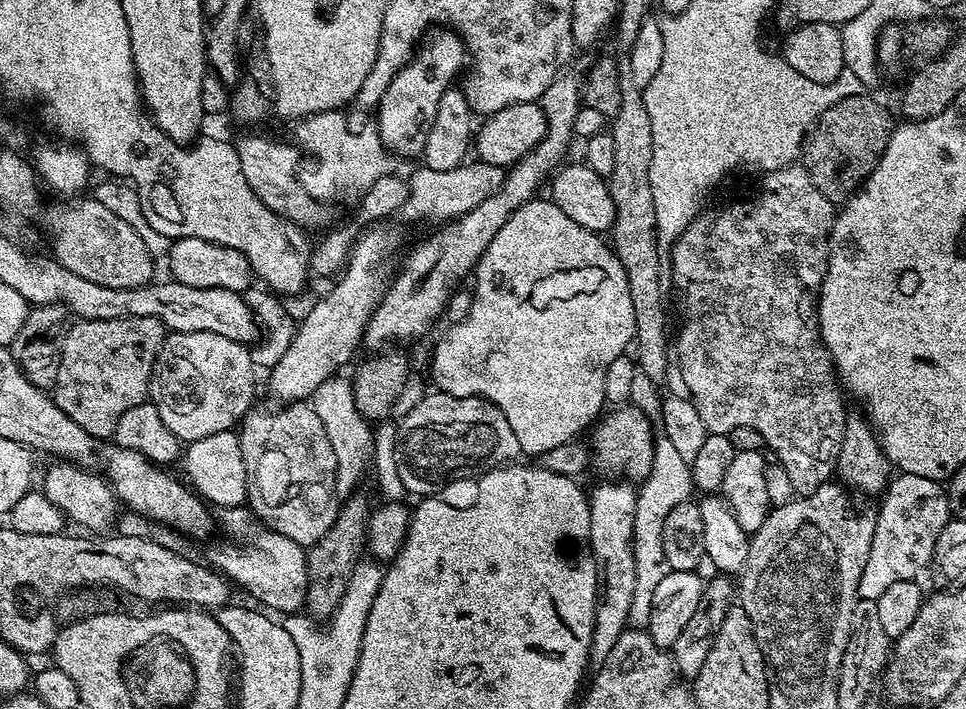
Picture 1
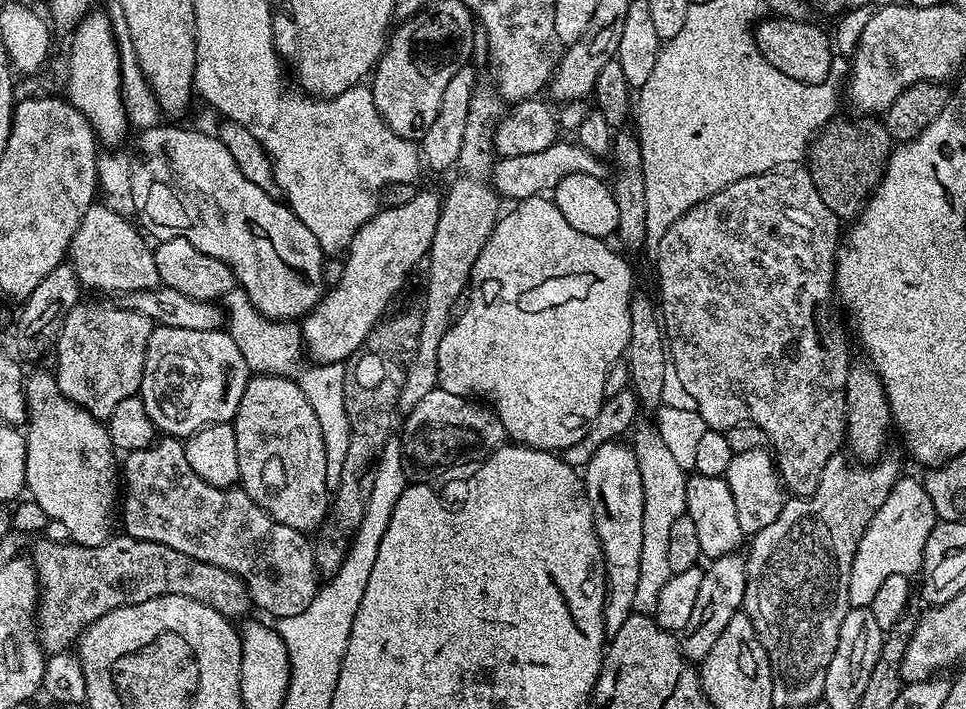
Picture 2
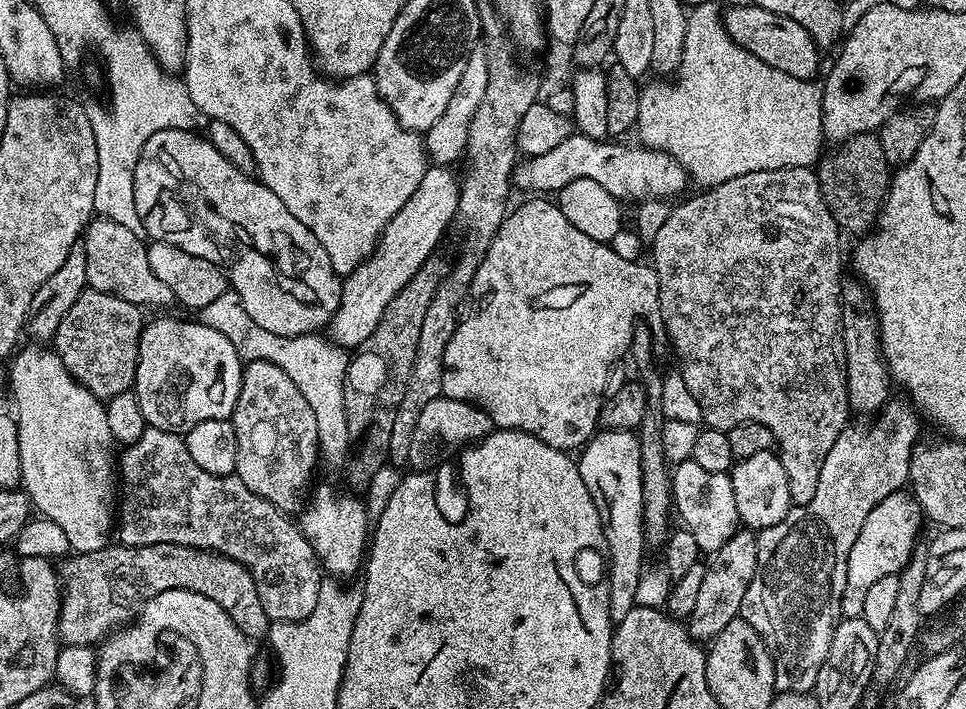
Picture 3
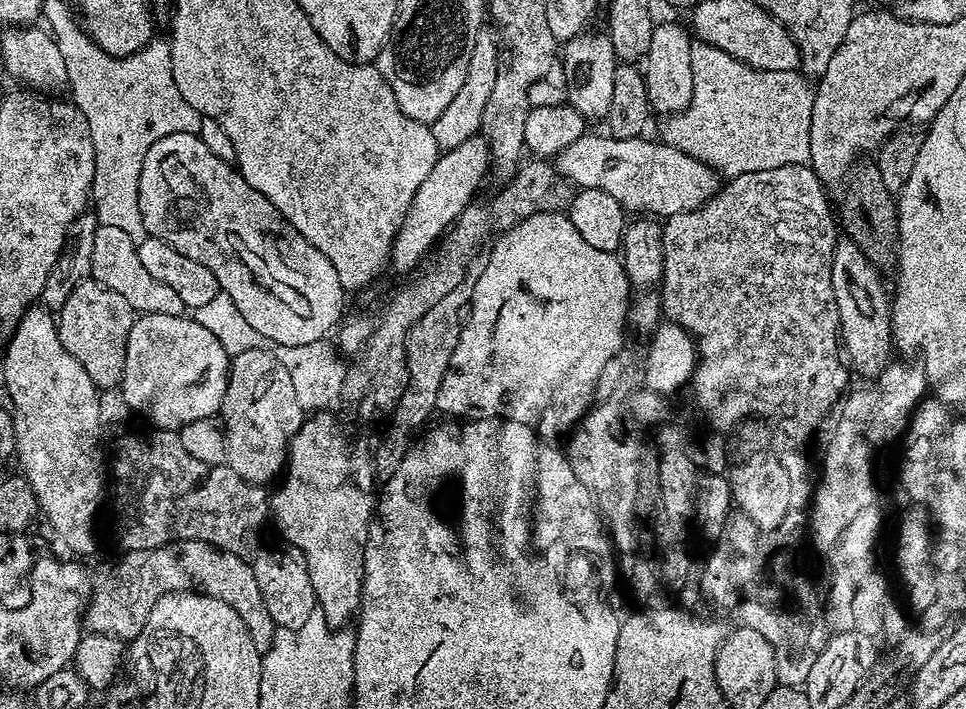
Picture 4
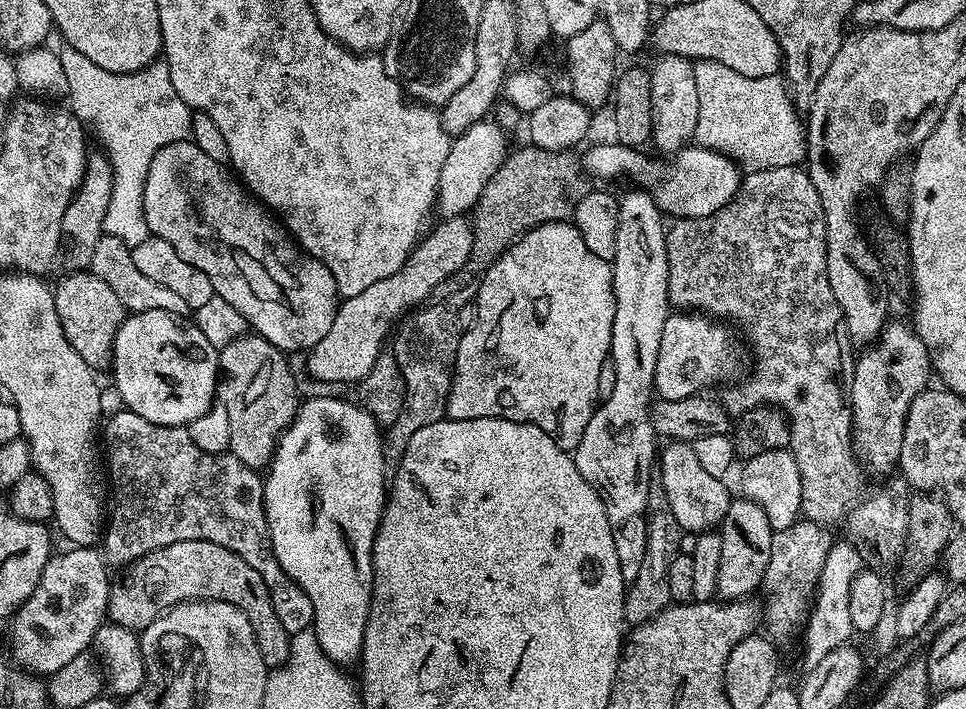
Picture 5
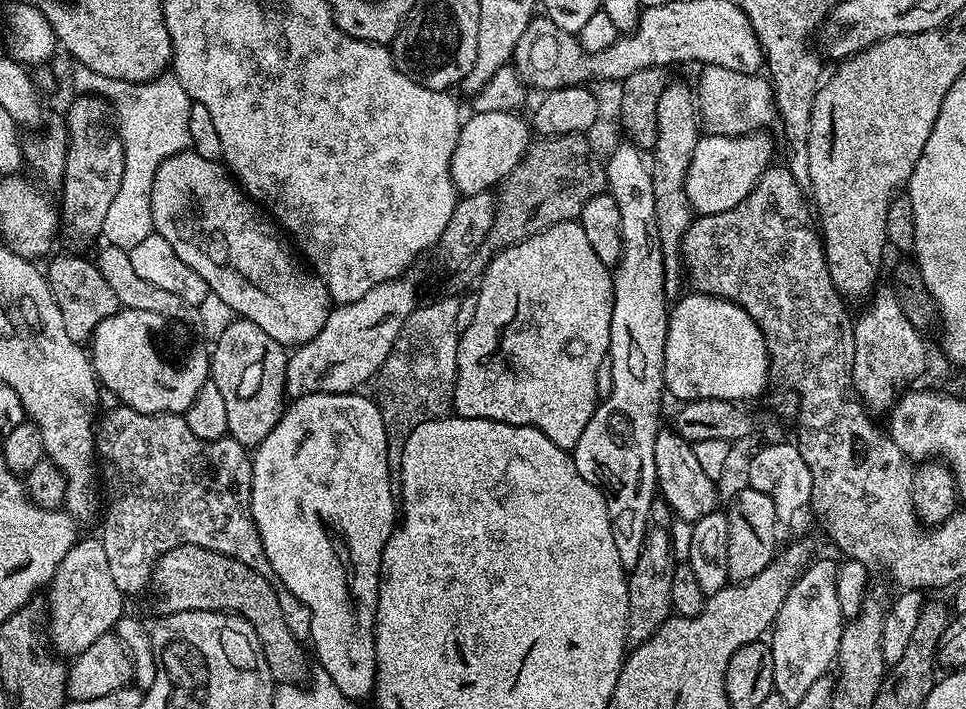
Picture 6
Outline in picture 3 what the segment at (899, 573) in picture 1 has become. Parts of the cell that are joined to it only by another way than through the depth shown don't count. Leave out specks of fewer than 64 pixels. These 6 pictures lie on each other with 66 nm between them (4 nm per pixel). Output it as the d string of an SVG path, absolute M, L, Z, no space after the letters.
M901 490L891 492L870 514L866 514L866 522L862 522L862 530L858 534L858 542L850 546L850 558L846 566L846 590L840 599L840 611L845 617L860 616L862 602L866 602L866 590L878 582L878 578L886 578L900 573L918 547L916 540L920 536L920 520L922 513L915 496Z

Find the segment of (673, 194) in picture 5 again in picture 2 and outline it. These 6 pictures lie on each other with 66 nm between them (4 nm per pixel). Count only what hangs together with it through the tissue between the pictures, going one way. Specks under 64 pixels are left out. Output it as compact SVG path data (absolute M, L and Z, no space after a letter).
M564 138L557 139L546 150L538 150L538 154L522 154L521 156L501 156L492 165L492 183L501 197L509 196L512 202L519 202L551 193L566 178L566 174L590 174L603 177L605 161L595 156L590 150L586 150L579 142L567 144Z

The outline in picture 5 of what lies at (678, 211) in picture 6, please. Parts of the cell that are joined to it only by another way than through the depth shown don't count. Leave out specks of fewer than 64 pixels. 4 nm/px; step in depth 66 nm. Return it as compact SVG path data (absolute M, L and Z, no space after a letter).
M687 56L655 57L656 65L651 65L650 114L652 115L651 143L660 154L675 154L695 137L698 126L698 86L694 82L694 63Z

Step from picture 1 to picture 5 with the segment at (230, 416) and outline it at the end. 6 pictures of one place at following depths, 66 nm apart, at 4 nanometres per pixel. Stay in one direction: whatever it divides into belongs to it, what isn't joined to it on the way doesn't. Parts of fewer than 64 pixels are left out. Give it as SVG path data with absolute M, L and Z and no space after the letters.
M146 310L125 315L112 347L111 383L116 386L129 412L162 426L179 428L194 422L210 410L218 396L220 379L220 354L202 330L195 326L183 328L177 317L166 310Z

